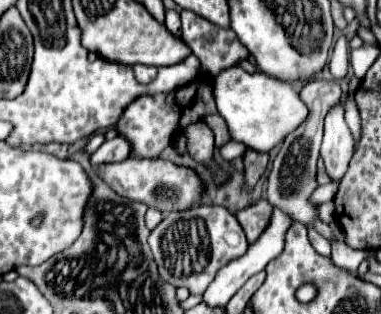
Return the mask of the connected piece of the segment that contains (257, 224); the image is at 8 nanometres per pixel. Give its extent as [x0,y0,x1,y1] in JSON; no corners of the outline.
[235,199,271,243]

